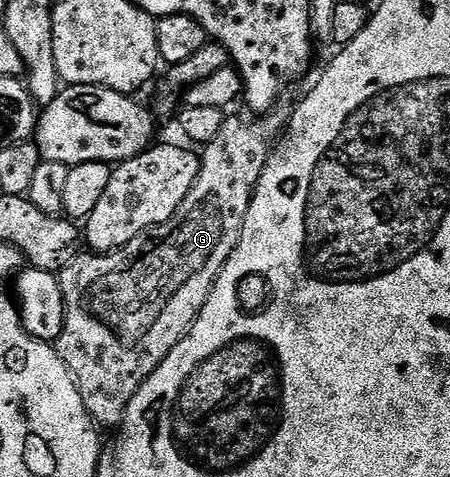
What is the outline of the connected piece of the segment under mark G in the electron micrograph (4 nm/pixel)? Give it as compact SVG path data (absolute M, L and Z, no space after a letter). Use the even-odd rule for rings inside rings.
M276 108L263 116L247 117L225 117L222 124L222 132L218 132L218 136L214 136L214 140L203 147L200 160L200 175L194 184L194 188L186 196L186 200L180 206L180 211L168 222L163 222L161 226L155 226L149 230L143 230L141 234L134 236L134 240L130 240L130 244L126 244L121 250L113 250L110 254L83 253L79 258L71 262L65 270L59 271L58 277L65 298L65 324L60 337L54 342L54 345L58 353L60 353L60 359L66 363L68 370L76 378L76 386L80 390L82 400L86 404L88 415L92 417L97 427L105 428L104 426L112 426L112 428L116 428L123 422L128 405L134 400L138 388L142 388L142 384L155 372L158 364L162 364L162 360L166 360L168 353L183 340L188 334L188 329L196 323L196 318L202 312L202 308L206 304L206 300L210 296L218 276L224 271L225 264L230 260L230 256L242 236L242 228L246 224L248 209L252 203L252 198L256 195L256 186L260 182L262 172L268 166L274 143L281 137L282 131L287 127L289 115L287 113L283 114L280 108Z

